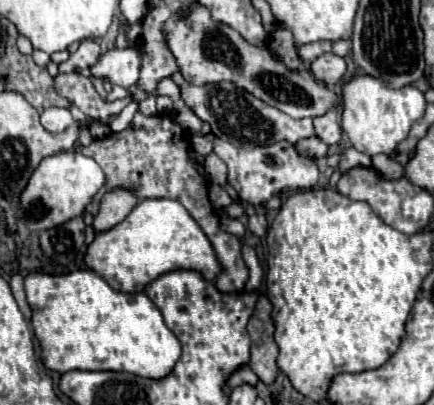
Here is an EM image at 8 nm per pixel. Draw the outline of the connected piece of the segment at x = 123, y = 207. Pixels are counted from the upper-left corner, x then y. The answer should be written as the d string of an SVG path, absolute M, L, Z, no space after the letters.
M114 190L114 192L104 194L102 204L100 204L100 212L92 224L94 232L100 234L100 232L106 232L106 230L114 228L116 224L120 224L132 212L136 202L138 202L136 196L128 190Z

